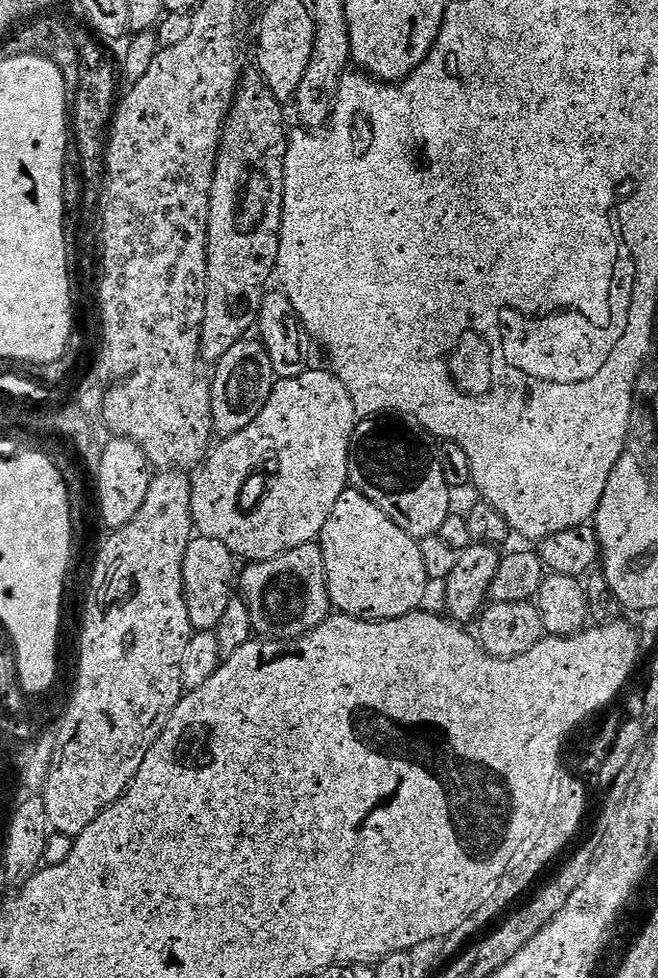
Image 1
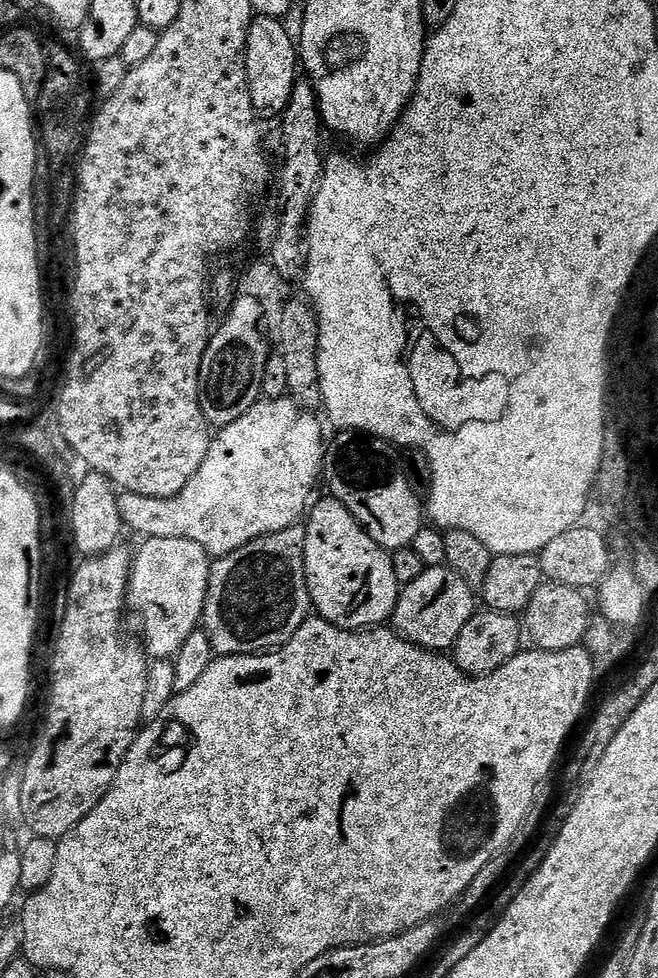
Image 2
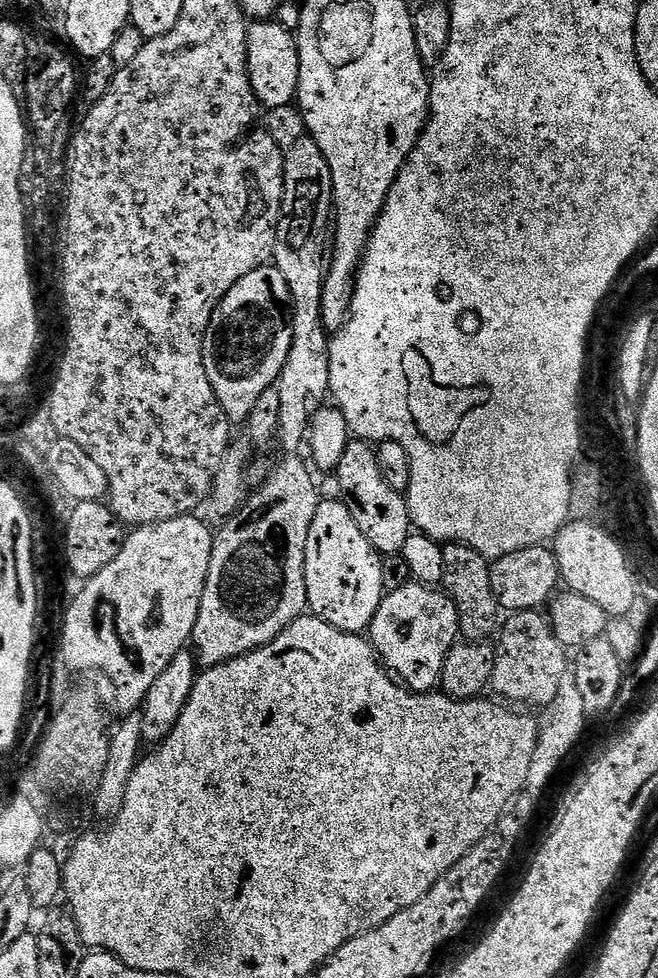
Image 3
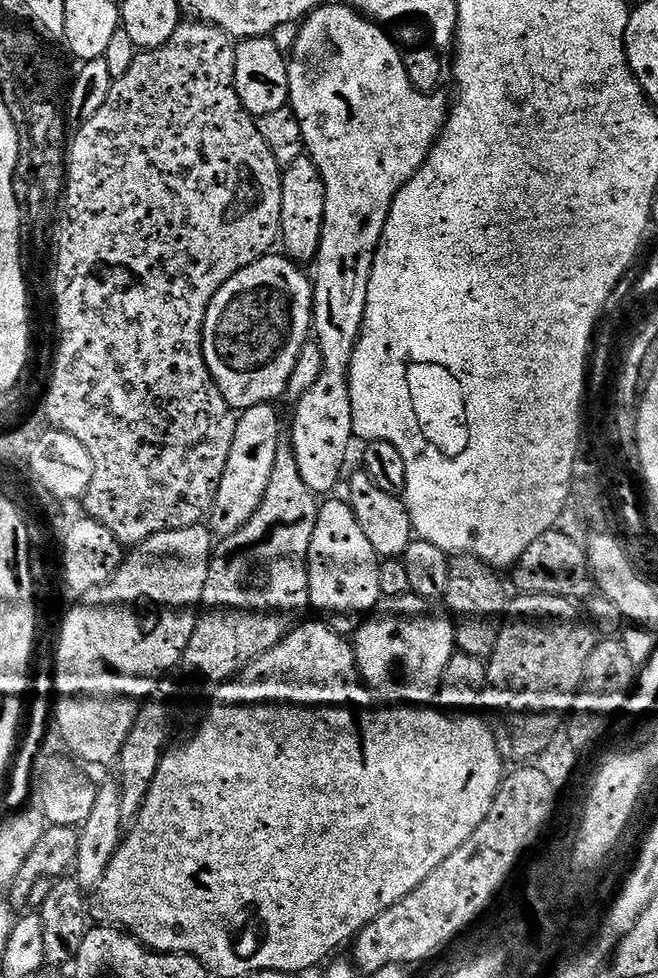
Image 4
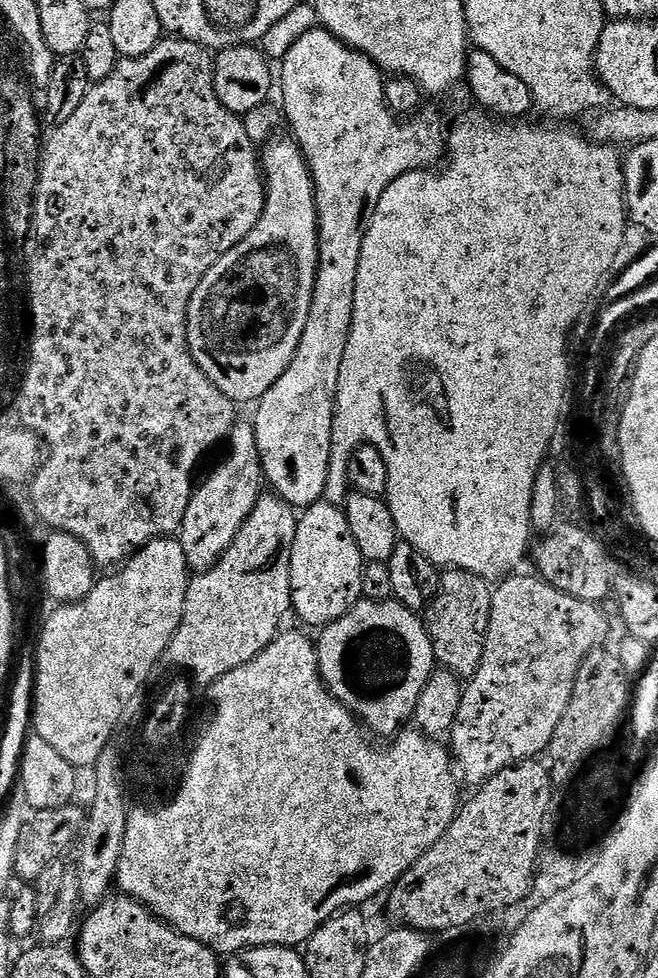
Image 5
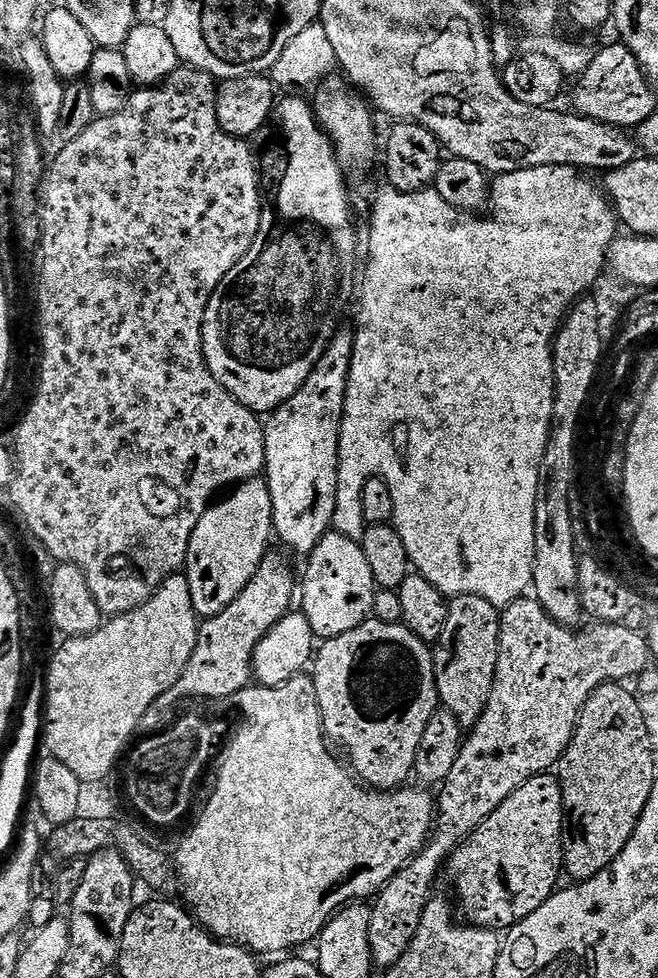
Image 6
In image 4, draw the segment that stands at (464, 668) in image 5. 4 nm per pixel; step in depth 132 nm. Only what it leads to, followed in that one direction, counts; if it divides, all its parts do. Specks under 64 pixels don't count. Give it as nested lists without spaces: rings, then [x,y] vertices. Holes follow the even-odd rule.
[[[464,555],[453,557],[450,561],[449,580],[446,595],[444,597],[445,605],[448,605],[447,609],[455,616],[462,618],[474,618],[477,615],[484,616],[486,620],[464,620],[457,625],[456,642],[459,651],[462,651],[468,655],[472,655],[476,658],[486,660],[492,655],[494,646],[497,645],[498,634],[500,633],[502,624],[498,619],[492,620],[495,616],[500,617],[507,611],[508,597],[504,594],[504,586],[501,580],[498,578],[499,573],[492,568],[491,565],[478,559],[476,556]]]

